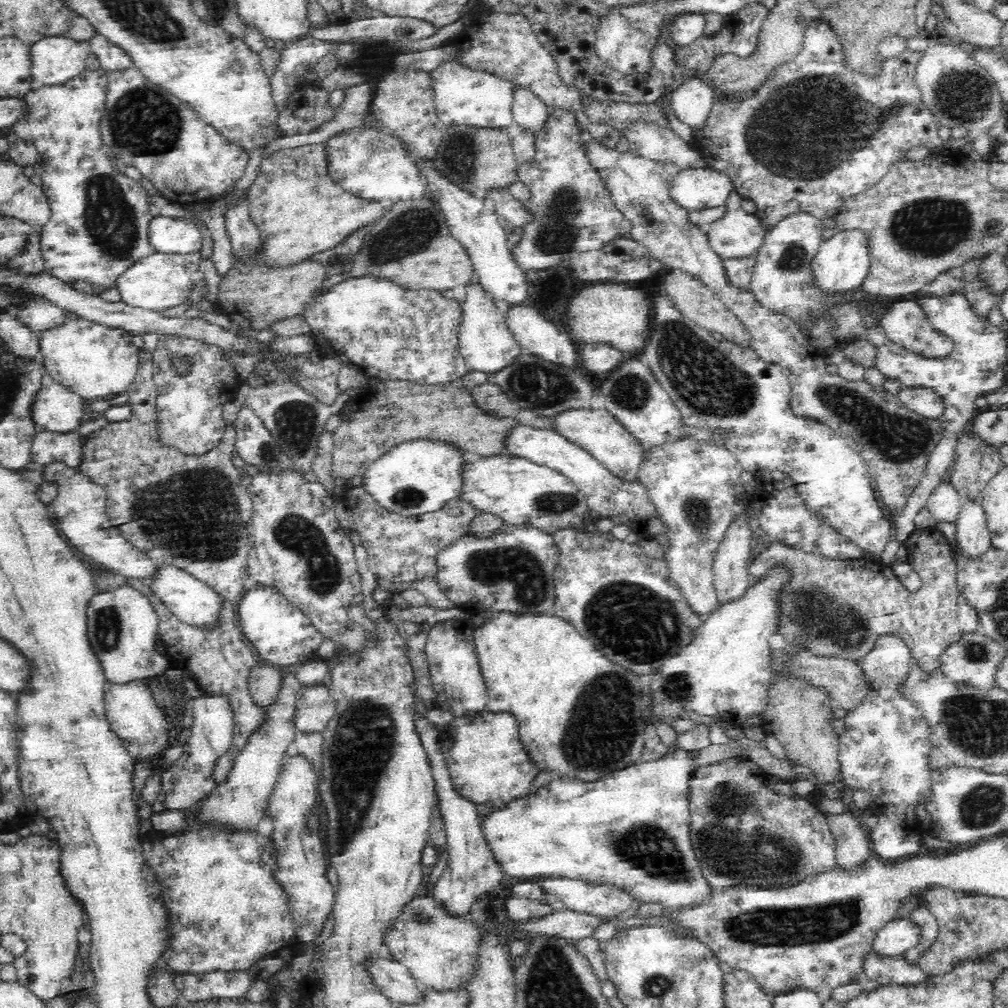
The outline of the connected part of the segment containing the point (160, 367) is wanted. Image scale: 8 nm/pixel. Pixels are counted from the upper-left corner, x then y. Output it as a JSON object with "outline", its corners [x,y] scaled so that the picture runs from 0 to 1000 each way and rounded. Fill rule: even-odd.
{"outline":[[[159,332],[157,341],[152,349],[152,378],[156,383],[154,395],[154,438],[159,443],[174,444],[177,448],[189,453],[198,453],[208,448],[221,435],[223,431],[224,414],[222,403],[226,399],[234,397],[241,377],[236,373],[232,361],[224,355],[224,351],[213,342],[208,342],[193,336],[187,336],[176,332]],[[168,349],[178,349],[187,352],[190,356],[190,369],[185,375],[175,375],[166,360]]]}

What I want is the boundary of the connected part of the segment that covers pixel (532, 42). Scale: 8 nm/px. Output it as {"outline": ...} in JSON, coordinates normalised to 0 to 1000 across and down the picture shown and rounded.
{"outline":[[[501,12],[472,13],[469,22],[456,34],[444,37],[438,44],[448,50],[448,60],[467,68],[478,68],[505,79],[508,83],[528,86],[534,97],[544,105],[562,106],[569,111],[583,111],[587,102],[595,102],[590,95],[583,94],[571,84],[560,82],[554,59],[546,52],[528,29],[526,21],[518,14]]]}

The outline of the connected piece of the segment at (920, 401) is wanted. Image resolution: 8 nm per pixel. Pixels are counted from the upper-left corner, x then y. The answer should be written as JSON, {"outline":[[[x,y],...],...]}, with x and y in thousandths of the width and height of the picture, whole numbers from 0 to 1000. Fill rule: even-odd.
{"outline":[[[896,383],[889,392],[899,405],[915,410],[917,415],[931,416],[935,409],[935,396],[919,384]]]}

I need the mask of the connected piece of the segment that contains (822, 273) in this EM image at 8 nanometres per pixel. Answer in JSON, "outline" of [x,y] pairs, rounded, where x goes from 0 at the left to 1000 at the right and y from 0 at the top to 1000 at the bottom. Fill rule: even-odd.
{"outline":[[[855,226],[828,229],[825,236],[816,239],[807,258],[810,281],[816,287],[851,289],[865,267],[864,239],[863,232]]]}

